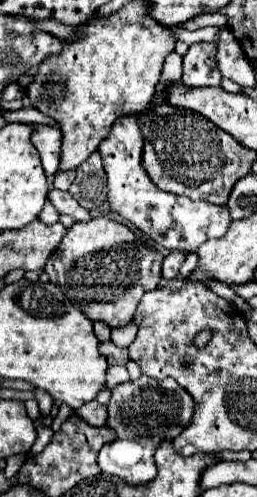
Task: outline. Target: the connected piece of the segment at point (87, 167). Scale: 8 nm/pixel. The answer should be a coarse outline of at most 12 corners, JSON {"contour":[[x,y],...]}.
{"contour":[[94,151],[78,169],[72,197],[90,209],[106,201],[106,173]]}

